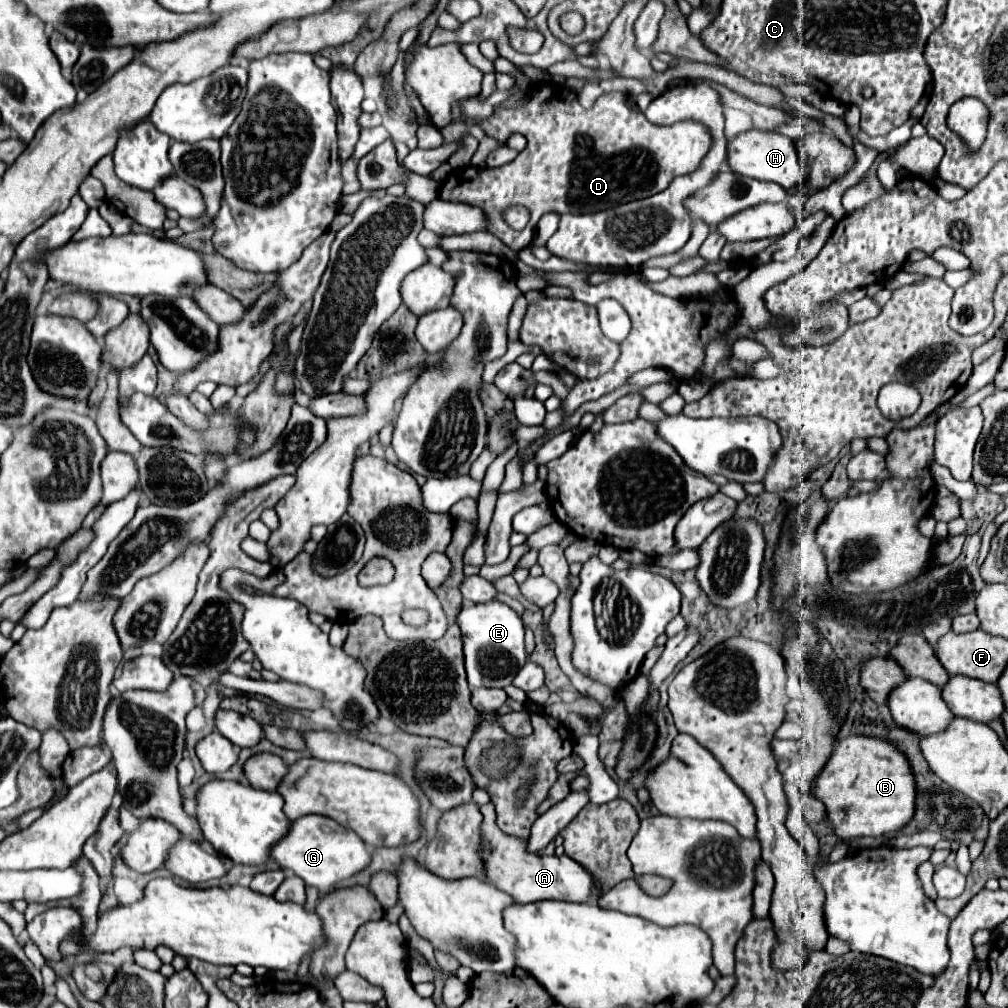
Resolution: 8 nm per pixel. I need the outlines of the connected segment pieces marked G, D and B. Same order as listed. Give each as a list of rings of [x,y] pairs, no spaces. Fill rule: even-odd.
[[[309,814],[293,822],[291,834],[275,846],[275,862],[291,870],[305,880],[307,886],[315,886],[321,892],[331,892],[341,880],[357,876],[371,864],[371,854],[363,840],[347,826],[319,814]]]
[[[547,82],[547,86],[535,86],[531,90],[529,102],[521,108],[509,108],[509,110],[497,110],[491,118],[481,120],[479,126],[487,132],[487,136],[499,138],[505,142],[509,134],[519,132],[527,138],[527,148],[505,166],[497,168],[465,167],[451,173],[441,186],[439,198],[447,202],[467,202],[471,206],[479,206],[487,214],[489,232],[495,234],[503,244],[507,244],[511,250],[523,250],[533,240],[533,230],[539,222],[539,218],[547,212],[573,212],[573,214],[585,214],[595,210],[607,210],[615,208],[625,202],[641,200],[647,196],[653,196],[657,192],[663,192],[675,176],[691,174],[701,166],[701,160],[711,148],[713,136],[709,128],[701,122],[677,122],[673,126],[657,126],[651,124],[641,110],[637,110],[627,94],[623,92],[609,92],[601,96],[593,108],[583,108],[577,102],[577,96],[569,88],[557,88],[557,84]],[[511,206],[525,206],[531,214],[531,220],[521,232],[515,232],[509,228],[509,224],[503,218],[503,212]]]
[[[855,734],[835,746],[813,794],[827,806],[827,818],[833,822],[837,836],[845,840],[855,836],[887,836],[915,818],[917,780],[909,758],[895,742]]]

